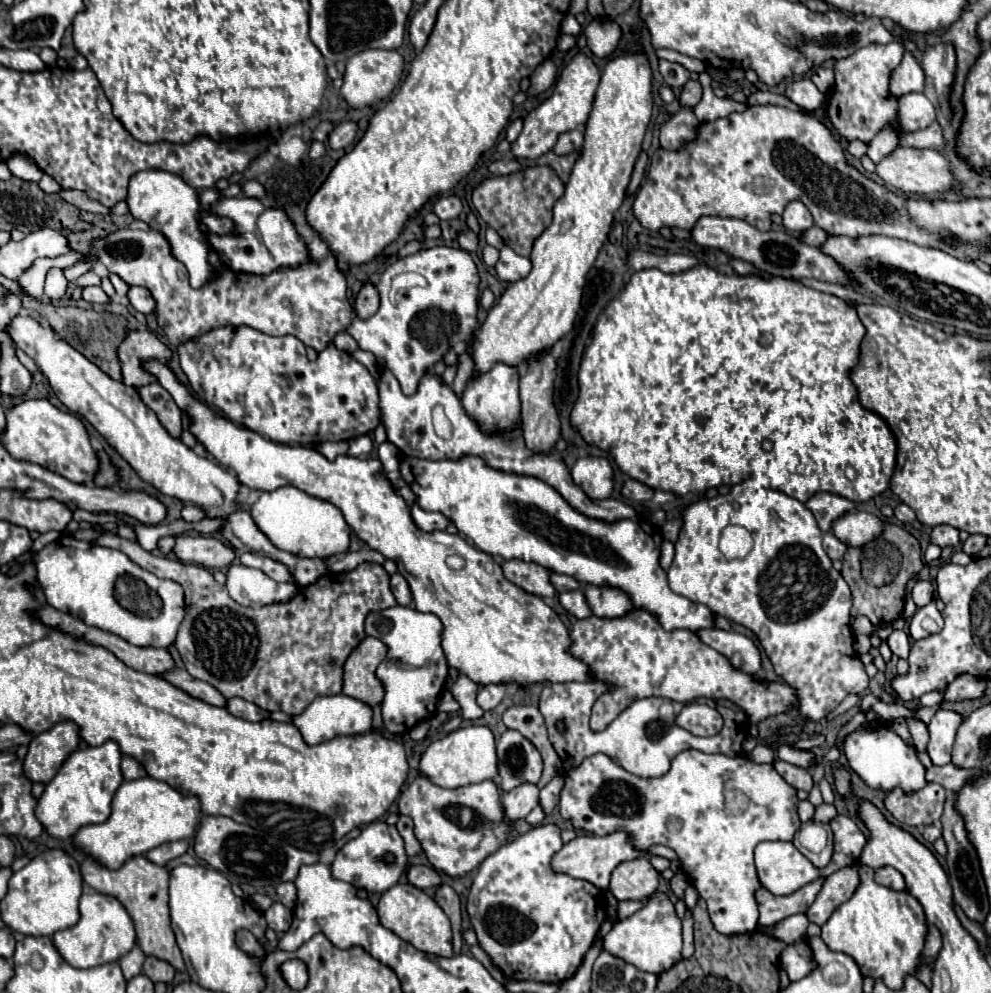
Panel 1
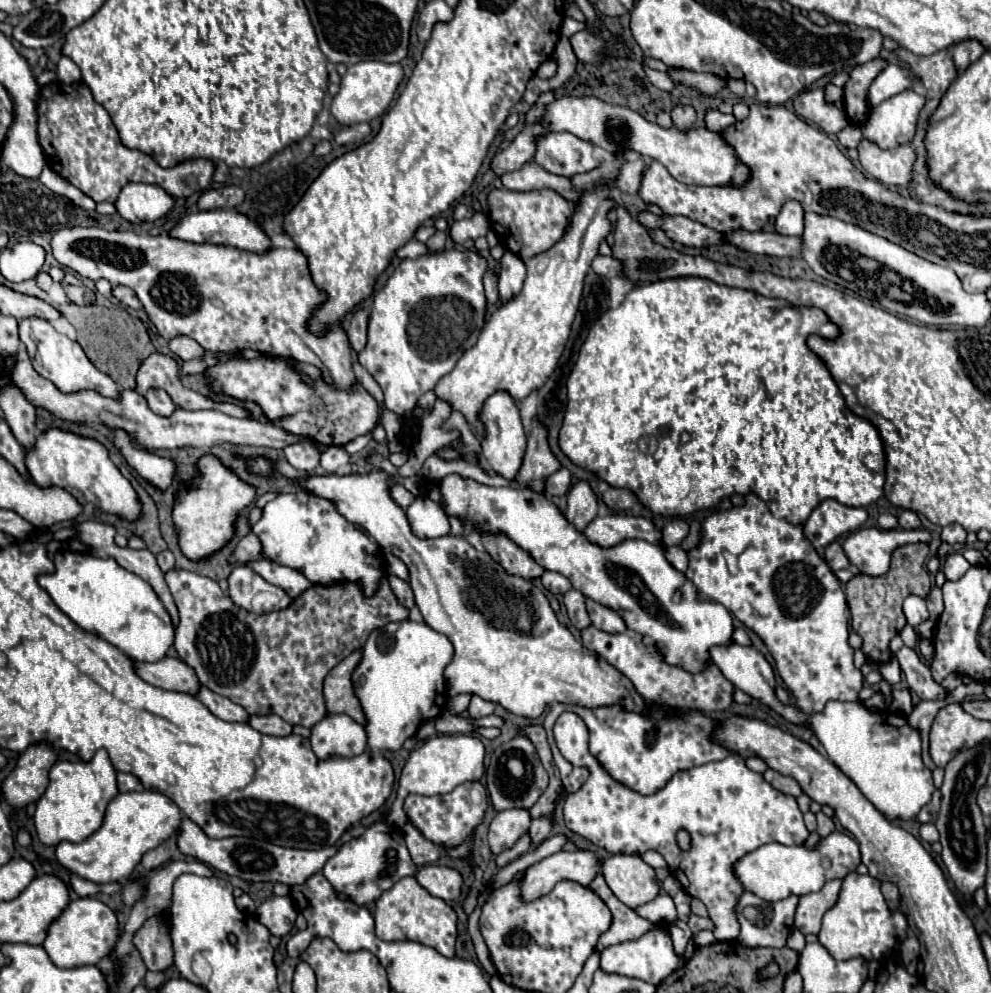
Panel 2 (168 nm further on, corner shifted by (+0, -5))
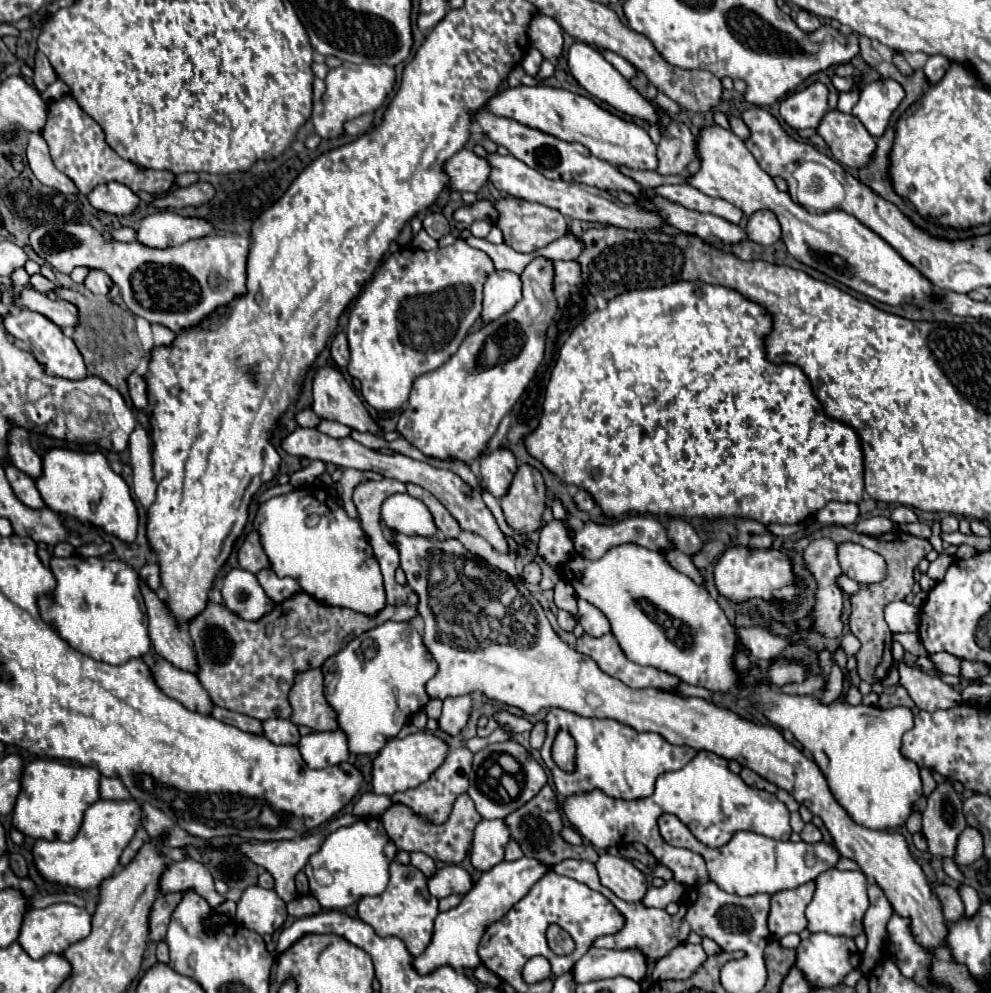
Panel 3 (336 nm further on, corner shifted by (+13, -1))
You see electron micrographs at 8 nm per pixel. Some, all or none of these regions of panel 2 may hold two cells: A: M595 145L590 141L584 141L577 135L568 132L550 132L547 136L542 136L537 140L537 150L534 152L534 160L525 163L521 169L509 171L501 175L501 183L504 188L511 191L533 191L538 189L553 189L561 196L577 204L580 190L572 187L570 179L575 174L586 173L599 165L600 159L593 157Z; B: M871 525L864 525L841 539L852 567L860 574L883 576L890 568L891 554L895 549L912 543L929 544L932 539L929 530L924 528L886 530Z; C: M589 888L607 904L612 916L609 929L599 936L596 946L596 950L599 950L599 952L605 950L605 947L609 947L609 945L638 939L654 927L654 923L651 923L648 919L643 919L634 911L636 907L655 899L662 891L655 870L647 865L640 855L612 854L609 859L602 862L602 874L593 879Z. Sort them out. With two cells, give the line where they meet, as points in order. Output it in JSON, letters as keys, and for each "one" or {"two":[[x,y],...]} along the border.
{"A":{"two":[[533,161],[544,170],[567,177]]},"B":"one","C":{"two":[[602,874],[608,888],[624,904],[634,909]]}}

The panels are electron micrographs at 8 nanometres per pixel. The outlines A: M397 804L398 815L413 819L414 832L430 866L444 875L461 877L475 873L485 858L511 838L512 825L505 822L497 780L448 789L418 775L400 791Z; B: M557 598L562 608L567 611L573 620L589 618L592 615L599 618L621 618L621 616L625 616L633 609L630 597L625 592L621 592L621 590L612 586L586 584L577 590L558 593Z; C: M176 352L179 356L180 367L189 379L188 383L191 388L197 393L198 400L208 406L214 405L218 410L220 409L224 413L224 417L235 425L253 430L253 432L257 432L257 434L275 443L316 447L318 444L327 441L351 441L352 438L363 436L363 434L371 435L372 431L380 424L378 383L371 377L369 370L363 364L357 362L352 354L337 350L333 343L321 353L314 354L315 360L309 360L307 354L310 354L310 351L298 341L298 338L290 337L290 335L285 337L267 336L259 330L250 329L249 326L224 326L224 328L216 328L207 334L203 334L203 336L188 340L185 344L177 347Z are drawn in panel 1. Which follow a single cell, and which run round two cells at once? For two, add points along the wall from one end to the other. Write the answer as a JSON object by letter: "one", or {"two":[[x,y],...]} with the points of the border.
{"A":"one","B":{"two":[[581,587],[585,601],[592,614]]},"C":"one"}

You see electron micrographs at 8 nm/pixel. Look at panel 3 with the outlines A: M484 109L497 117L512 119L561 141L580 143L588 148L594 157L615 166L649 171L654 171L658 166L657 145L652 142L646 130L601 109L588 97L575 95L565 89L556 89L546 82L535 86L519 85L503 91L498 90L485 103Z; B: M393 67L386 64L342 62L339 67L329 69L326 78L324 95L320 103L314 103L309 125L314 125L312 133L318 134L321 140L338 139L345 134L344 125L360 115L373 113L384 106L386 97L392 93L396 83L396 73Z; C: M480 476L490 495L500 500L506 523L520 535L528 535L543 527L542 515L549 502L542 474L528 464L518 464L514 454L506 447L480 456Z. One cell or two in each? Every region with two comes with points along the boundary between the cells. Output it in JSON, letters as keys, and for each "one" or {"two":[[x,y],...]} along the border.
{"A":"one","B":"one","C":{"two":[[519,464],[512,476],[507,492],[500,500]]}}

